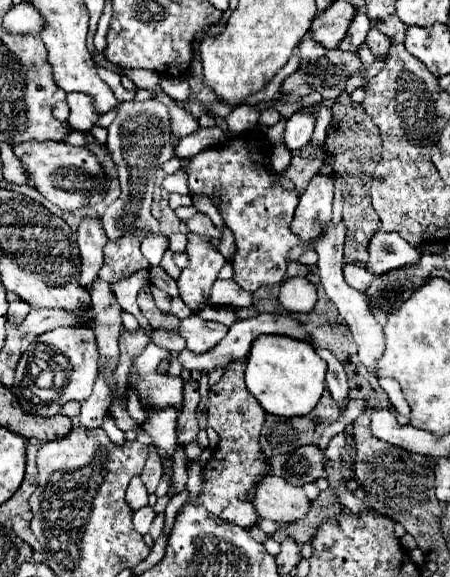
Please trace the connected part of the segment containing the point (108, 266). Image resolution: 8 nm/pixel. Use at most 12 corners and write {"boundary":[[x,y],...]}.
{"boundary":[[146,229],[104,247],[100,279],[112,283],[148,269],[140,251]]}

